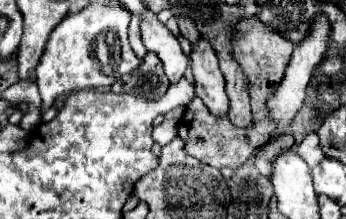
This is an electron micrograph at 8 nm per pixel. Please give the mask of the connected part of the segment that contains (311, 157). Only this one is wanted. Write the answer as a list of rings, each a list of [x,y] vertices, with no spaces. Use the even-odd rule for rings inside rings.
[[[308,134],[308,136],[302,140],[302,144],[298,144],[300,156],[304,156],[304,160],[308,162],[310,168],[318,166],[318,164],[322,162],[322,158],[324,158],[324,152],[320,150],[320,142],[318,142],[318,140],[320,140],[320,138],[318,138],[316,134]]]

